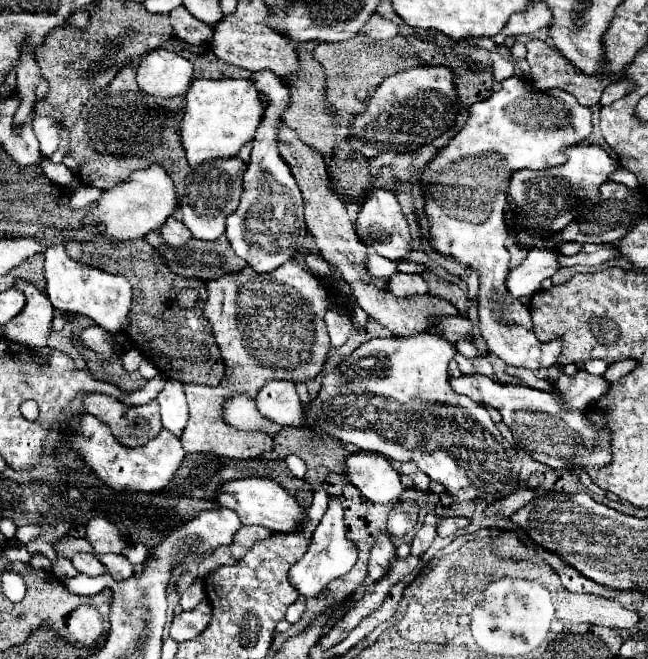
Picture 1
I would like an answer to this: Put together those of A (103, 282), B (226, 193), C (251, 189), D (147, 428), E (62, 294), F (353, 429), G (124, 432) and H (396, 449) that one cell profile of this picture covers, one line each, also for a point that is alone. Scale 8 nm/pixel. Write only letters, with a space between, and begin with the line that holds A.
A E
B
C
D G
F H

